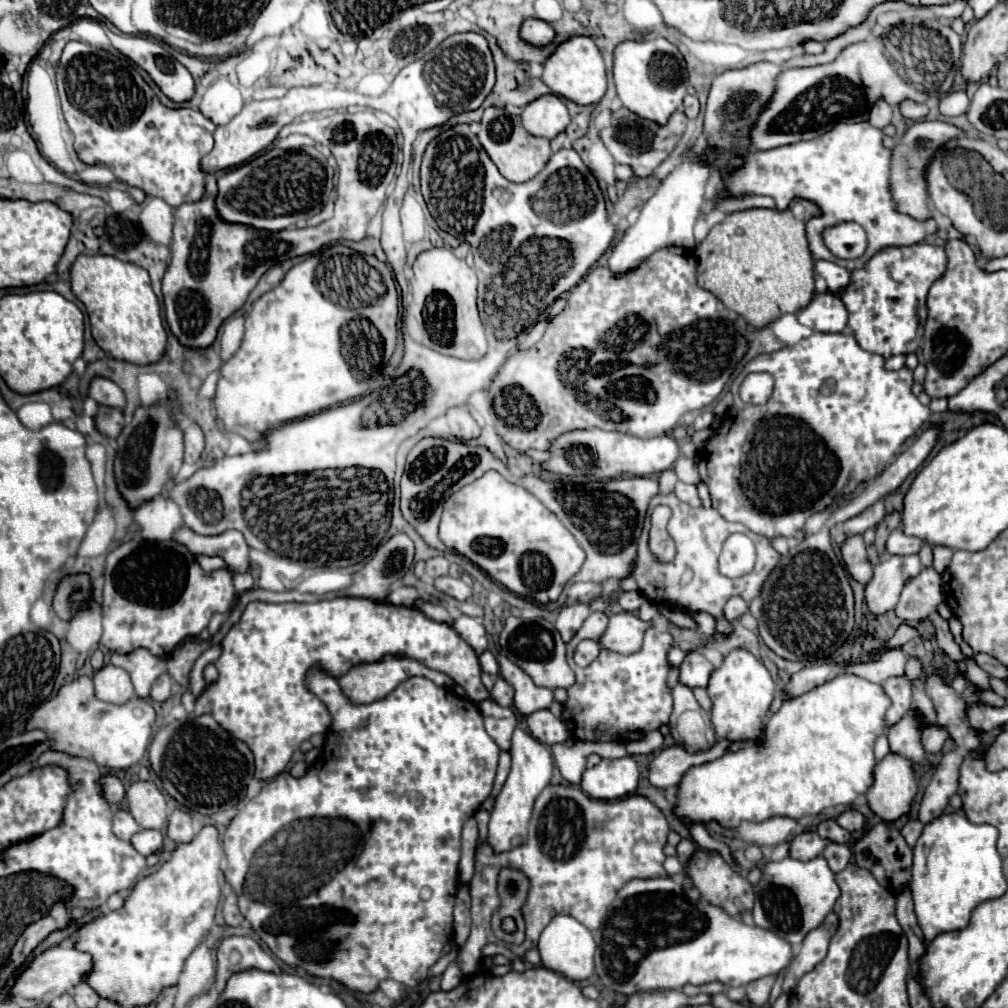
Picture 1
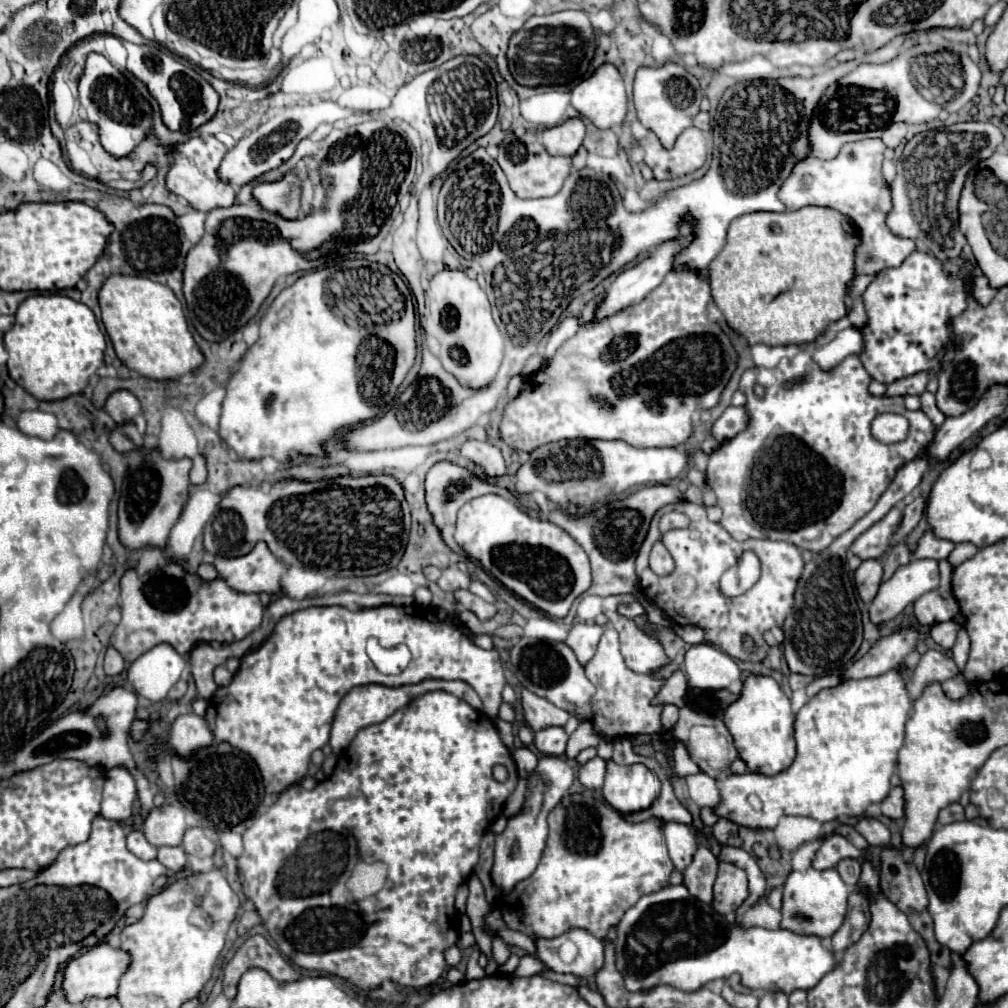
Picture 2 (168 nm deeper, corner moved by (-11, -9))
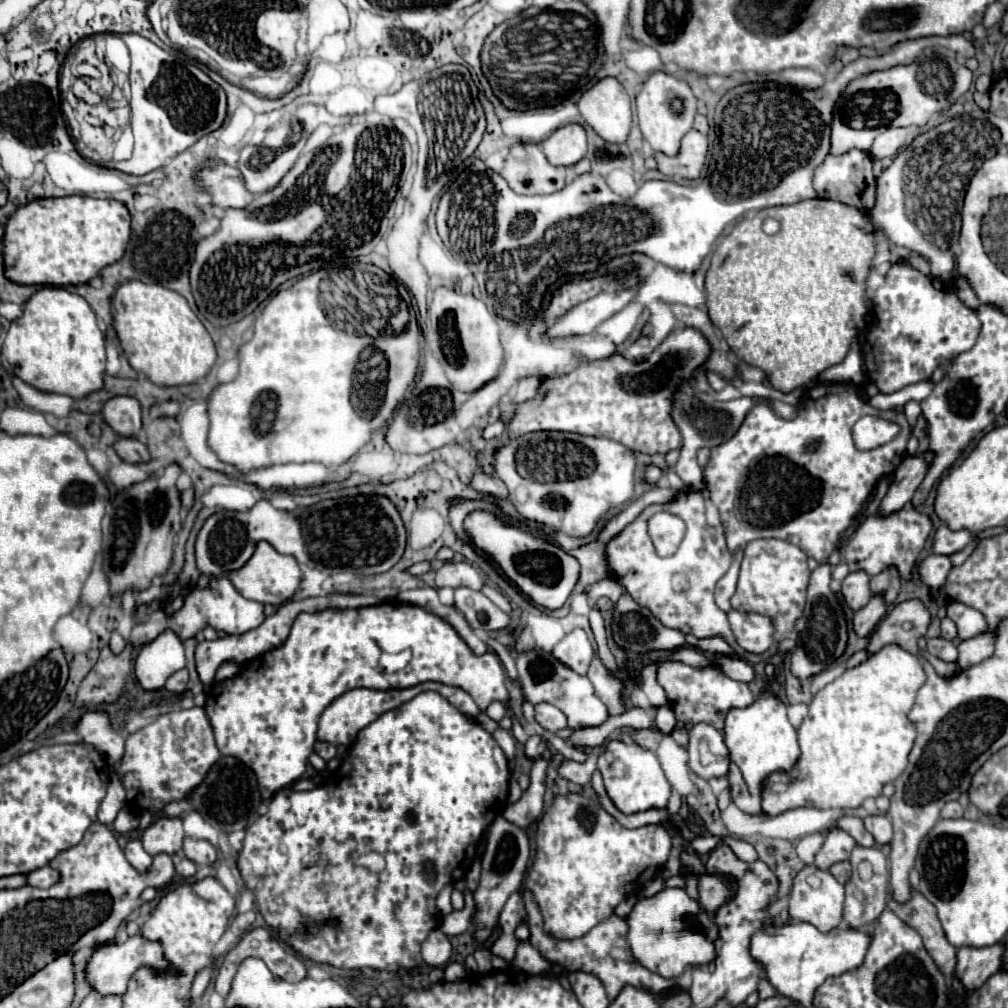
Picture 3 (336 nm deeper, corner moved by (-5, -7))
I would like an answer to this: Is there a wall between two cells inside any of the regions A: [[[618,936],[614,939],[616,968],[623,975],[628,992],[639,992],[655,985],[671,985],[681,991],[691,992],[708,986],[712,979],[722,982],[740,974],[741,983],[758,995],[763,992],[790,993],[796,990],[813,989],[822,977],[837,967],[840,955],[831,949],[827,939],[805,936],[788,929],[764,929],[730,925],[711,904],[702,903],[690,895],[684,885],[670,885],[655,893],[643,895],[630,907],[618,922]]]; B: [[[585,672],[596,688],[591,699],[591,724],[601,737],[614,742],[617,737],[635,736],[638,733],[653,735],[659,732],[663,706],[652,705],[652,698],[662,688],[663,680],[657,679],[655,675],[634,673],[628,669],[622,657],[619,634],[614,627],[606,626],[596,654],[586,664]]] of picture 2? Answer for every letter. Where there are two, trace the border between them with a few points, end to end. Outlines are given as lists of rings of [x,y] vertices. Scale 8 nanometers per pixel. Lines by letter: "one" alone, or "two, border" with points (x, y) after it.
A: one
B: one

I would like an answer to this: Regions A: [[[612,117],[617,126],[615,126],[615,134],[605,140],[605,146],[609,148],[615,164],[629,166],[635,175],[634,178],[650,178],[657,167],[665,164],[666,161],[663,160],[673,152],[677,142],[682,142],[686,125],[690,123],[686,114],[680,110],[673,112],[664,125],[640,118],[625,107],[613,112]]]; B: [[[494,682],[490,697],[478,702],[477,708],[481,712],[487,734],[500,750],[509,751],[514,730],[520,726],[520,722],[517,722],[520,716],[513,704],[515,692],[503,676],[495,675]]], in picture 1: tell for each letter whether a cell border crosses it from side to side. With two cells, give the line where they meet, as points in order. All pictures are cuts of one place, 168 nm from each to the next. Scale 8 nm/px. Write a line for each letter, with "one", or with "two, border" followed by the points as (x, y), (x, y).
A: one
B: two, border (489, 697), (492, 697), (502, 705), (513, 707)

